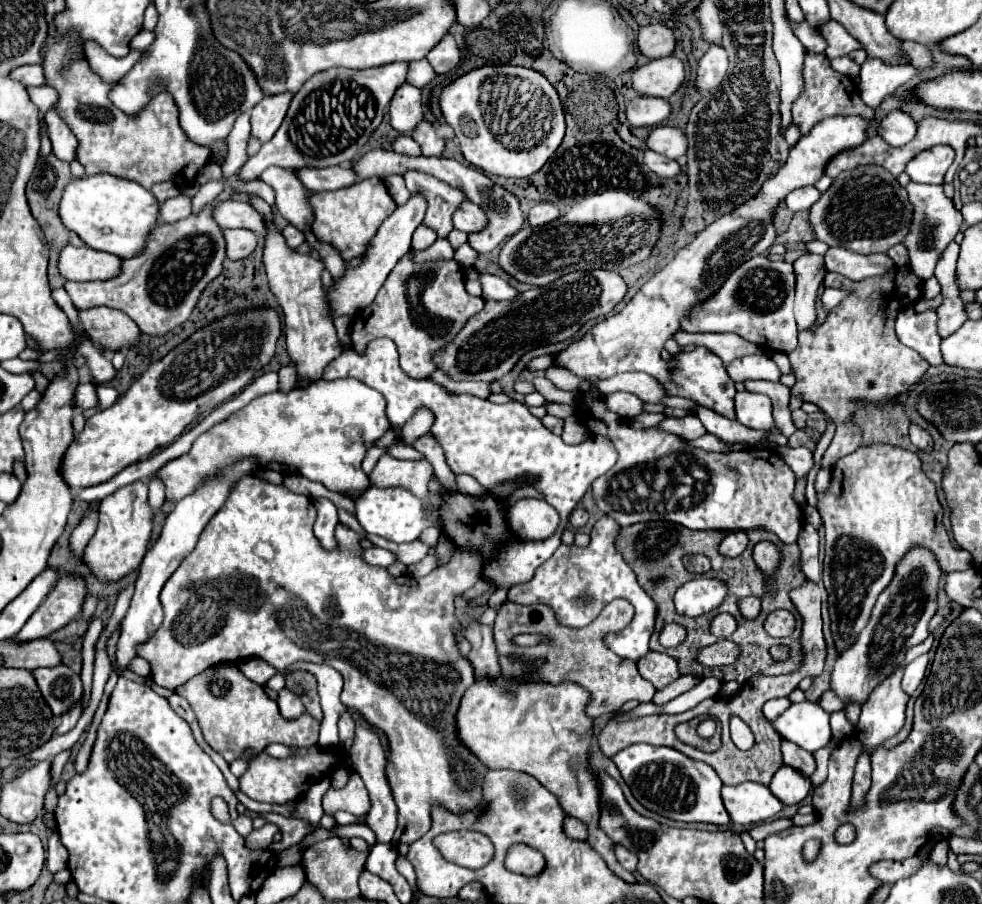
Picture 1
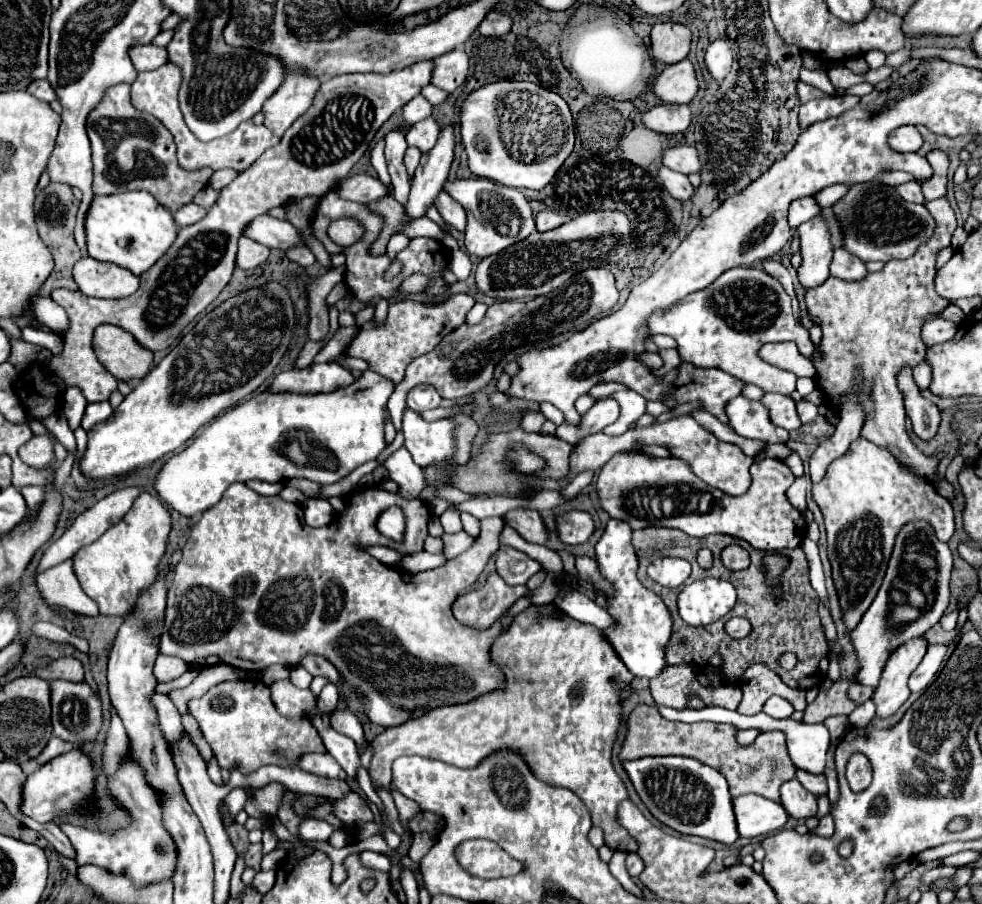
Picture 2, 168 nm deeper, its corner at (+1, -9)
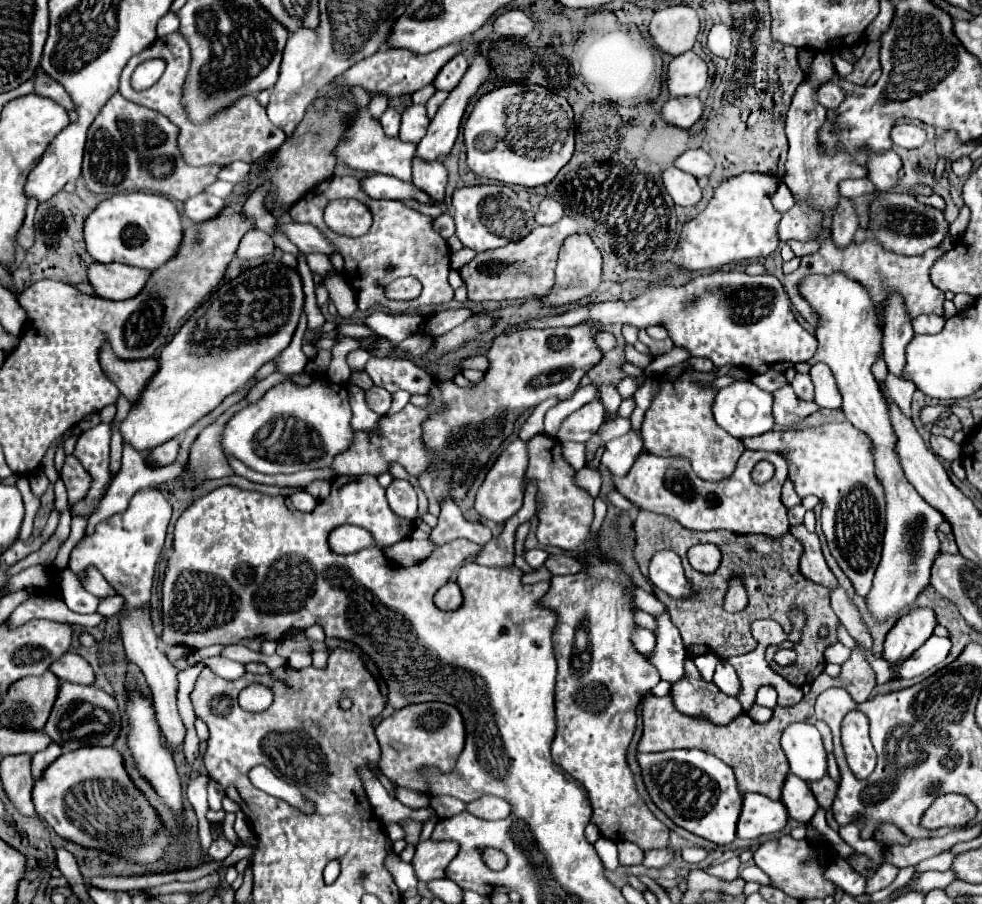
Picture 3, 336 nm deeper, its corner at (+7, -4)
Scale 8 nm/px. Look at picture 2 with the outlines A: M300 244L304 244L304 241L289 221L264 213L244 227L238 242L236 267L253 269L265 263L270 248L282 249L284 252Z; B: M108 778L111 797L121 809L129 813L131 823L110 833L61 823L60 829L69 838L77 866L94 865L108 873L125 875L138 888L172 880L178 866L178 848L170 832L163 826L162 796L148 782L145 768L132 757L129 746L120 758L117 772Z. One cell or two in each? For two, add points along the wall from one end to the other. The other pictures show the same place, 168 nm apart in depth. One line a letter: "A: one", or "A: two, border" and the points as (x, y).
A: two, border (242, 236), (247, 236), (256, 242), (270, 247)
B: one

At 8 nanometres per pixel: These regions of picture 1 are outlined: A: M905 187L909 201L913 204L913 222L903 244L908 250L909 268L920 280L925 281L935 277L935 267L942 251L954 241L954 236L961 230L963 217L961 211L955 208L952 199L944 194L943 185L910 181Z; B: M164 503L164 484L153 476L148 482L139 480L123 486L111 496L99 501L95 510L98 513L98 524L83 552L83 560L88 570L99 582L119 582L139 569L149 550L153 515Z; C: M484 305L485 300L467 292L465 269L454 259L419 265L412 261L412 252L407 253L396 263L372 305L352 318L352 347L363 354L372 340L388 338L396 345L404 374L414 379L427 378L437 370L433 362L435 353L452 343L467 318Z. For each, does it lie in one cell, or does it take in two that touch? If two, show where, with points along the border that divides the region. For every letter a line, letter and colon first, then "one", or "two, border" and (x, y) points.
A: one
B: two, border (148, 482), (147, 499), (153, 513)
C: one

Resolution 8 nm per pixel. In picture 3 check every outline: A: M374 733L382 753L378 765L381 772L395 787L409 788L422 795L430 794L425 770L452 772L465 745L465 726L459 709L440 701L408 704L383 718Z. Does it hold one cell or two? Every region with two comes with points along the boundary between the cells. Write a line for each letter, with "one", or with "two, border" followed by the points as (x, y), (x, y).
A: one

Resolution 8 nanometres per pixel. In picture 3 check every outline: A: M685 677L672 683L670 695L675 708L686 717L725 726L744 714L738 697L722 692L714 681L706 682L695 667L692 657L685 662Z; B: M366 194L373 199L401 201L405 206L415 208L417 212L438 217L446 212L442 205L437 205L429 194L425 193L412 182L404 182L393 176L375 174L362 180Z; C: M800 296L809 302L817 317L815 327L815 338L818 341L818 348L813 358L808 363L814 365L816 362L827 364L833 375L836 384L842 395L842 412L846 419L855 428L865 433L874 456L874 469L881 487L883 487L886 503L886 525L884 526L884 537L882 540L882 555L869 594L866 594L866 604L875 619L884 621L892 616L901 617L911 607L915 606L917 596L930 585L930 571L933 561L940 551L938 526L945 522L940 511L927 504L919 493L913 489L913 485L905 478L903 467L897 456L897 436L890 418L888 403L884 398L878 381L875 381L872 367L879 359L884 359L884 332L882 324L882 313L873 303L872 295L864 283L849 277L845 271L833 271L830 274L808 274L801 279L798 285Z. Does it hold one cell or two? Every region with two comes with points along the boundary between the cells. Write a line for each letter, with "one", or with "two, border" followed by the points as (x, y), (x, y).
A: one
B: two, border (401, 201), (403, 199), (413, 199), (426, 205), (435, 204)
C: one

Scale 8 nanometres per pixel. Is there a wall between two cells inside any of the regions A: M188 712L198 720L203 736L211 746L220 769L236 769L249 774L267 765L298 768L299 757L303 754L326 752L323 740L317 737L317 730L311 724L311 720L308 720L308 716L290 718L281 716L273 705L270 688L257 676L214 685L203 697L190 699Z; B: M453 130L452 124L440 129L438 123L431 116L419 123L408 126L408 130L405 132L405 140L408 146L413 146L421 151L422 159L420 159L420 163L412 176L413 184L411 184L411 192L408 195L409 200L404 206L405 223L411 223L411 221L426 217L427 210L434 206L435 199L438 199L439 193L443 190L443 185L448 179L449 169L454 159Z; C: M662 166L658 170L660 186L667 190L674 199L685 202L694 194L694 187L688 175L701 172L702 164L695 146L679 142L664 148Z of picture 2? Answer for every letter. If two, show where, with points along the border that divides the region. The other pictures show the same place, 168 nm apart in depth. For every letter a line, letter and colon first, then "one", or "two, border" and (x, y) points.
A: one
B: two, border (441, 129), (432, 149), (422, 154)
C: two, border (662, 166), (667, 166), (687, 175)

